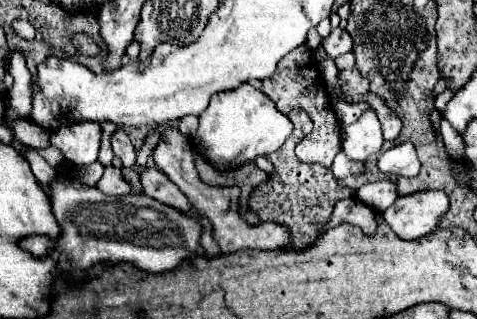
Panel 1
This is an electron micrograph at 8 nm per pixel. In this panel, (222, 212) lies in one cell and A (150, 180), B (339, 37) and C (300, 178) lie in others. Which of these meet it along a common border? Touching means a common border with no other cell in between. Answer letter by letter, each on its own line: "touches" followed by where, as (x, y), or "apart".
A: touches (177, 188)
B: apart
C: touches (276, 223)

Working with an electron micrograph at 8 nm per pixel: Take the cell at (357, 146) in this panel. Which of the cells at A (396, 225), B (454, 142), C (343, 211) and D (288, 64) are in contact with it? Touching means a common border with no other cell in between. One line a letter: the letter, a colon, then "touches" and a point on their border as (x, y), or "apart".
A: apart
B: apart
C: apart
D: touches (341, 139)

